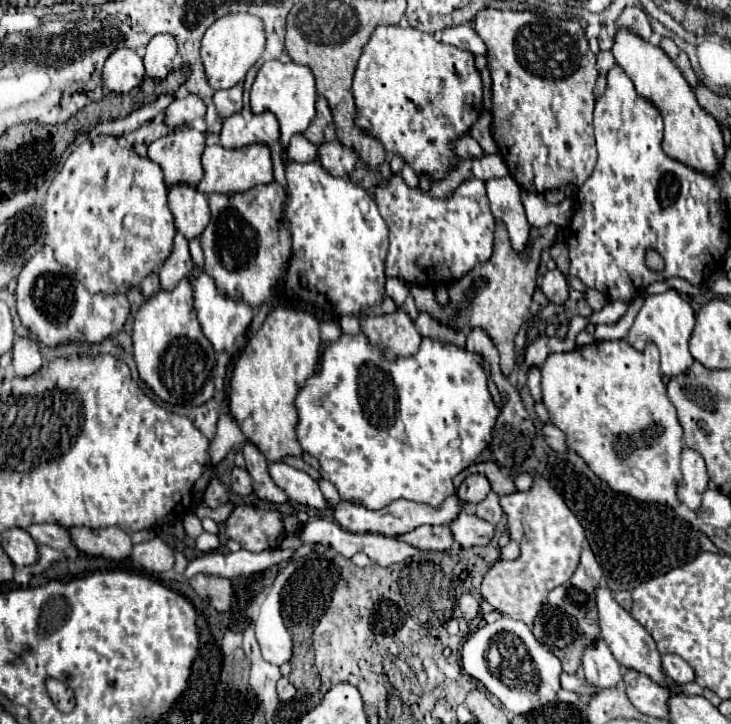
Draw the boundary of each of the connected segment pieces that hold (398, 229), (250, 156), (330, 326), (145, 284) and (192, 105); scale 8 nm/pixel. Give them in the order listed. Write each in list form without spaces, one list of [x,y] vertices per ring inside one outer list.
[[[393,174],[383,186],[377,186],[375,200],[389,226],[387,276],[401,278],[409,284],[437,288],[439,284],[449,284],[461,278],[475,264],[491,258],[495,218],[481,180],[467,180],[449,200],[437,200],[419,188],[407,188],[403,178]]]
[[[219,144],[207,146],[203,152],[203,178],[197,184],[197,190],[203,194],[213,194],[213,192],[223,192],[223,194],[233,194],[233,192],[245,192],[253,186],[259,184],[269,184],[273,182],[273,164],[271,164],[271,150],[263,144],[251,144],[245,148],[237,150],[227,150]]]
[[[337,320],[331,322],[321,322],[321,338],[325,344],[337,340],[337,336],[341,336],[341,326]]]
[[[151,274],[151,276],[147,276],[147,278],[141,282],[139,290],[141,290],[143,298],[149,300],[149,296],[153,296],[153,294],[157,294],[157,292],[161,290],[159,286],[161,286],[161,284],[159,284],[159,276],[157,276],[157,274]]]
[[[195,94],[175,98],[165,110],[165,124],[169,128],[187,128],[195,118],[205,118],[205,104]]]

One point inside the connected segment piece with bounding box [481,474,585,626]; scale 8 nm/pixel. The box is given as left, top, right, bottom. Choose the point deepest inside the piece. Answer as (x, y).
(550, 537)

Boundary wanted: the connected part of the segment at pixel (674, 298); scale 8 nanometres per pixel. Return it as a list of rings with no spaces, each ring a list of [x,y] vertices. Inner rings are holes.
[[[667,290],[663,294],[653,294],[645,300],[643,308],[639,310],[635,324],[629,330],[627,342],[637,348],[639,352],[645,350],[647,344],[655,344],[661,352],[661,374],[667,378],[673,378],[681,372],[685,372],[691,364],[693,364],[693,356],[689,354],[689,338],[695,326],[695,312],[691,308],[691,304],[687,300],[681,298],[681,294],[677,290]]]

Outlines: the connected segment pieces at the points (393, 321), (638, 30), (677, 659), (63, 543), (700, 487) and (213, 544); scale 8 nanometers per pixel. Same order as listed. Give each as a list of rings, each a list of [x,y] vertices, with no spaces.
[[[403,310],[387,316],[361,316],[361,332],[367,336],[369,344],[385,350],[387,360],[411,356],[421,344],[413,320]]]
[[[627,6],[615,24],[617,28],[627,28],[629,32],[641,36],[643,40],[651,38],[651,26],[649,26],[647,14],[639,6]]]
[[[665,654],[663,656],[663,668],[679,684],[693,682],[693,668],[677,654]]]
[[[33,524],[27,528],[27,532],[37,544],[45,544],[55,550],[67,550],[73,546],[69,530],[59,524]]]
[[[685,446],[681,454],[681,470],[683,470],[683,484],[677,496],[685,506],[695,510],[701,506],[701,496],[707,490],[707,482],[709,482],[701,454]]]
[[[203,532],[195,542],[197,542],[197,548],[201,552],[211,552],[211,550],[215,550],[219,546],[217,534],[209,534],[209,532]]]

